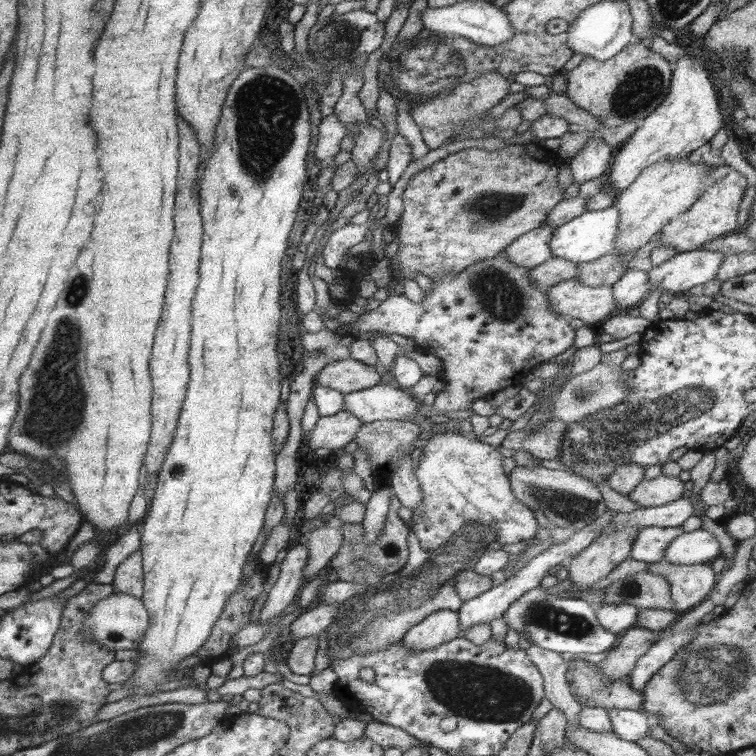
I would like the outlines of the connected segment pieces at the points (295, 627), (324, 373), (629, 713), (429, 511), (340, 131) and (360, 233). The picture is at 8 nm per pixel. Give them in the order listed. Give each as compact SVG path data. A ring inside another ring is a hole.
M333 603L332 605L320 605L309 609L294 620L290 628L290 634L294 640L300 640L307 636L320 635L320 633L331 623L338 612L338 608L344 603Z
M350 357L327 363L315 378L315 382L348 394L372 388L382 382L381 380L388 381L388 377L383 375L383 371L385 370L380 366L364 364L363 361Z
M619 708L608 709L607 711L613 731L618 738L636 743L636 740L650 736L649 727L652 722L646 712Z
M446 430L445 433L435 434L422 444L420 462L414 475L420 482L422 490L422 506L412 516L411 532L420 541L420 547L428 552L436 552L448 544L468 524L476 523L488 525L496 529L496 542L500 545L514 544L519 541L528 541L536 538L538 529L542 528L535 513L524 505L522 501L514 498L510 492L511 484L508 484L508 476L504 472L506 466L502 466L502 460L506 460L496 447L484 442L470 440L463 434L456 434L456 430Z
M332 114L323 118L318 126L318 138L316 138L316 148L314 148L316 160L335 157L341 151L342 138L347 134L347 129L338 121L336 115Z
M348 222L345 226L334 230L321 251L324 257L324 266L330 269L339 268L344 255L352 246L356 246L364 240L366 232L368 232L367 222L362 226Z

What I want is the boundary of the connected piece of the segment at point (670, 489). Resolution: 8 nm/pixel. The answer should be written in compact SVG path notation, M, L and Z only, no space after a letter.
M661 474L654 480L642 480L627 496L640 508L664 506L683 498L684 485L679 477L669 478Z

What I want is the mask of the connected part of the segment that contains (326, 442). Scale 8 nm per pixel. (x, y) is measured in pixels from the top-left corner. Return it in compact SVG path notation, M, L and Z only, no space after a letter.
M346 410L337 412L334 416L321 416L305 444L313 451L318 448L342 449L355 439L357 428L360 428L362 423Z

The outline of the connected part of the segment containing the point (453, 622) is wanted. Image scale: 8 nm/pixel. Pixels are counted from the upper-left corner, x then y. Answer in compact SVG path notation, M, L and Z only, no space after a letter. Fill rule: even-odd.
M440 610L412 627L401 643L408 650L430 650L460 636L459 614L456 611Z

